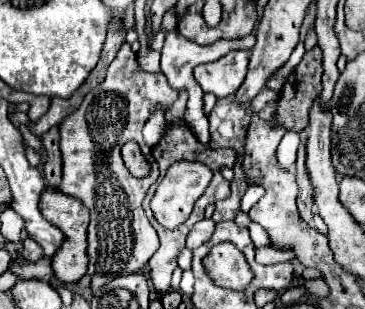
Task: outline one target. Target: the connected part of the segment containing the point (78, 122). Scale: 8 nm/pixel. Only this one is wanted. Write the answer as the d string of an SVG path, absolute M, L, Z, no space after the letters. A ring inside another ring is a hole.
M125 42L115 60L107 68L105 80L85 96L83 104L61 122L61 154L63 154L63 180L59 190L79 198L91 212L87 228L87 254L91 286L101 288L113 276L139 272L145 262L159 248L159 236L143 212L143 198L149 186L157 180L159 168L151 156L151 148L143 142L141 130L155 108L163 112L177 100L179 92L173 90L161 72L145 72L137 64L137 56ZM127 140L137 140L151 172L145 178L133 178L121 160L121 146Z

